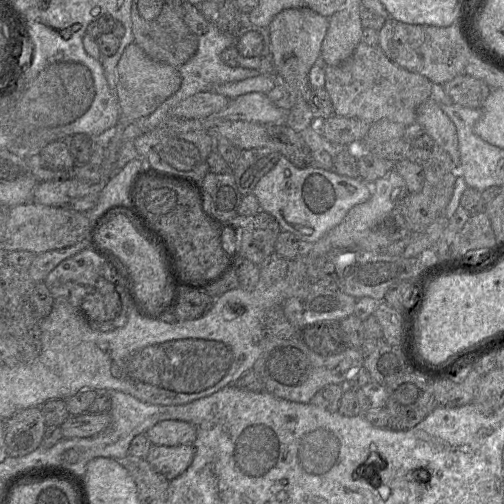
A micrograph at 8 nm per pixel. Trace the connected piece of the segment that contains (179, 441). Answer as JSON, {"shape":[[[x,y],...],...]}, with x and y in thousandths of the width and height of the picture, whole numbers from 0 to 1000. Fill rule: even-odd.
{"shape":[[[325,833],[308,841],[288,861],[302,883],[353,885],[383,883],[389,871],[389,849],[361,833]]]}

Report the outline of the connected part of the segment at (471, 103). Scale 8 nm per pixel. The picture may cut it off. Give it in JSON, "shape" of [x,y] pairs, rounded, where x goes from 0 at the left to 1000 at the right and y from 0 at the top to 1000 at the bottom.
{"shape":[[[929,147],[909,149],[879,169],[901,206],[940,216],[954,216],[974,183],[960,161]]]}

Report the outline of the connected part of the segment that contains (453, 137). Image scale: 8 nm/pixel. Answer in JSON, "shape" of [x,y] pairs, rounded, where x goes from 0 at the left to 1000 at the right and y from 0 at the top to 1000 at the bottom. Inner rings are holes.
{"shape":[[[861,194],[847,196],[827,214],[825,242],[839,250],[865,290],[893,310],[909,339],[913,304],[905,252]]]}

